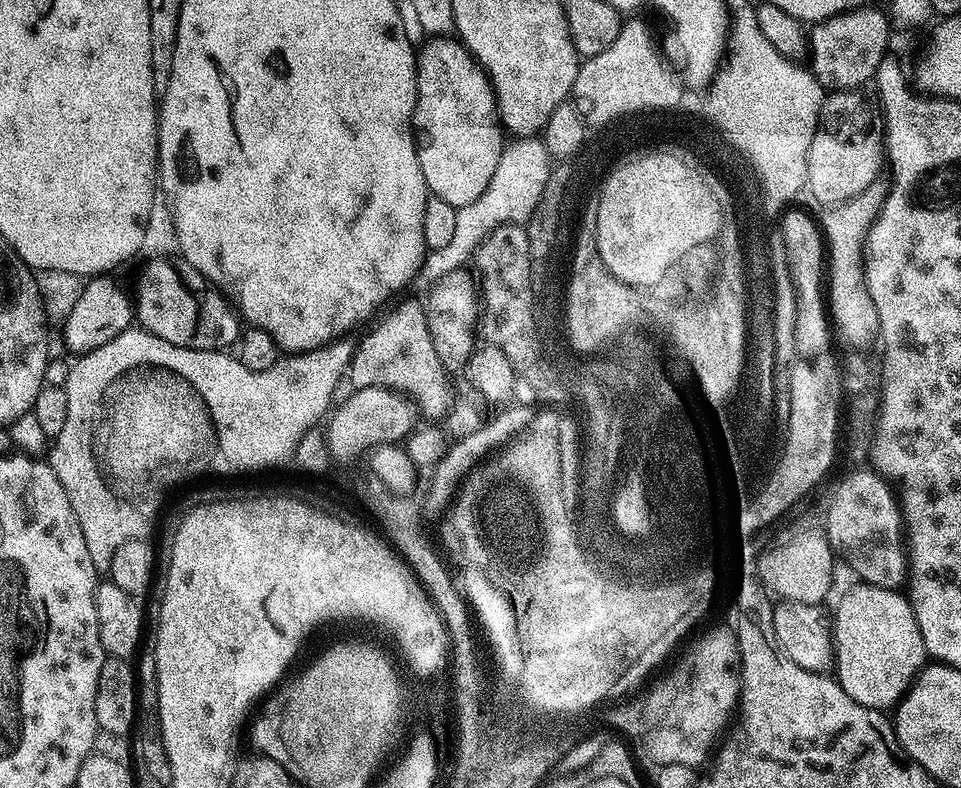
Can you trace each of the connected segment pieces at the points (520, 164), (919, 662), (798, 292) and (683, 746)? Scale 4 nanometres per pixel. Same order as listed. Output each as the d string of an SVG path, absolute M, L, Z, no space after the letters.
M536 136L509 139L498 158L498 166L494 169L494 178L490 178L490 186L482 194L478 194L474 202L456 209L458 218L454 239L447 246L442 246L442 250L431 250L425 255L419 275L425 276L428 282L434 282L453 268L471 261L480 243L497 228L527 225L542 198L549 171L550 157L544 149L543 139Z
M856 582L837 602L836 616L834 612L834 676L854 702L867 708L891 709L904 699L925 664L920 627L903 591Z
M789 207L778 220L782 239L796 238L800 232L805 232L809 239L788 240L784 244L784 249L782 249L783 253L787 255L787 263L792 269L792 277L795 283L795 295L797 297L795 333L804 352L810 352L814 354L814 358L823 360L829 355L828 332L830 336L830 324L826 319L826 296L822 291L822 281L826 276L826 245L824 233L818 227L817 217L815 215L812 217L810 213L803 212L798 207Z
M731 627L708 628L697 640L690 640L680 661L668 668L670 674L666 681L661 674L655 677L661 685L651 681L656 685L656 692L652 692L652 700L648 700L648 728L644 728L642 745L648 748L648 756L656 756L656 760L678 760L682 766L699 769L708 751L710 756L717 747L720 731L729 727L737 711L740 651Z

